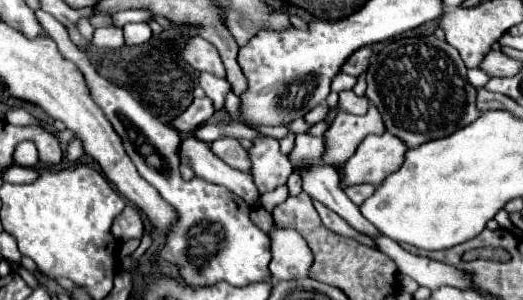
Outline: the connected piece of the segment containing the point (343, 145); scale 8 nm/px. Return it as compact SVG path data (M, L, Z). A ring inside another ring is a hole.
M372 103L366 115L350 115L350 113L340 111L332 127L324 135L326 139L324 161L332 167L336 167L338 163L346 163L350 155L356 153L356 147L362 143L366 135L370 133L382 135L384 131L386 131L384 121Z

